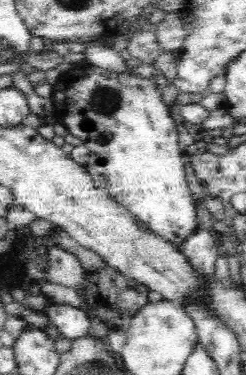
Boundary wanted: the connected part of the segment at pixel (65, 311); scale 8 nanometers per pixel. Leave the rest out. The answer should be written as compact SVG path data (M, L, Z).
M51 300L44 313L49 316L50 322L55 325L59 333L71 341L90 334L90 318L79 307L59 304Z

